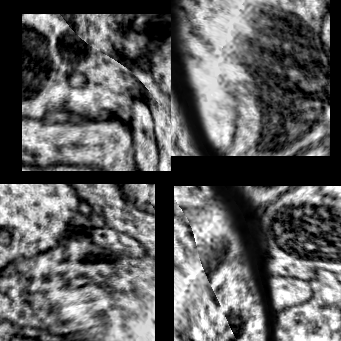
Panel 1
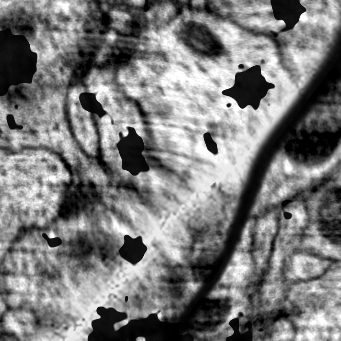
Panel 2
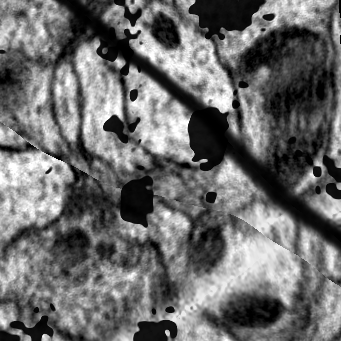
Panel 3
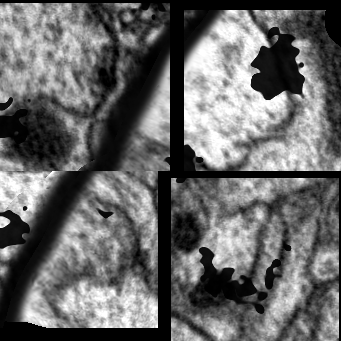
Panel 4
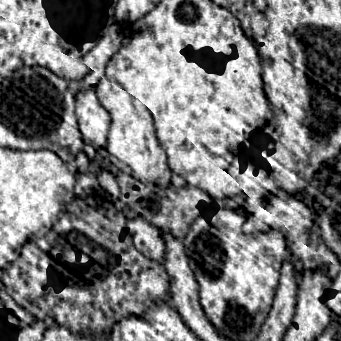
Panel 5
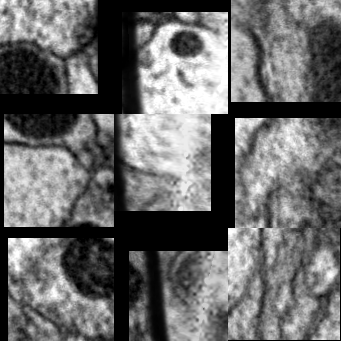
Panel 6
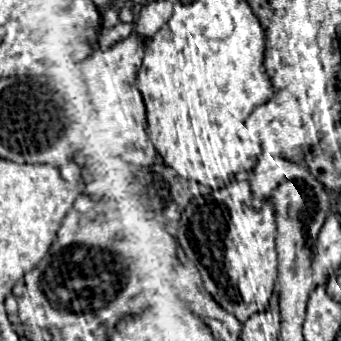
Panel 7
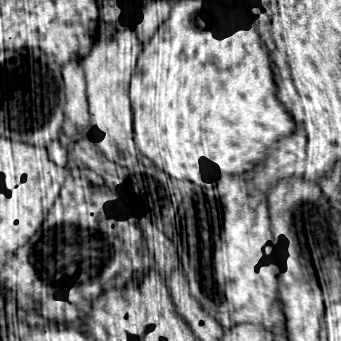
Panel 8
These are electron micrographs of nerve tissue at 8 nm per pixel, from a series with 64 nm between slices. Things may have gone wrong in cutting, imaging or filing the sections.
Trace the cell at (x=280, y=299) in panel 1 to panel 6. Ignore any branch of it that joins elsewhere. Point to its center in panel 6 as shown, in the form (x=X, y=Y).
(x=323, y=271)

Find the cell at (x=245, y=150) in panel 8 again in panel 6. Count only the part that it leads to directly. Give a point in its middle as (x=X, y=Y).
(x=192, y=107)

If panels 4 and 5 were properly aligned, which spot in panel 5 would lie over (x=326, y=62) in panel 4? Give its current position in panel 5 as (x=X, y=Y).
(x=307, y=70)

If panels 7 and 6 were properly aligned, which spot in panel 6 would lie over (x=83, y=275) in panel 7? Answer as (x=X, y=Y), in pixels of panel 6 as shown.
(x=100, y=265)

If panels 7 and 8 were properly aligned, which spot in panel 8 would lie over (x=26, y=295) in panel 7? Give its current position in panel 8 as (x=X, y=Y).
(x=15, y=265)

